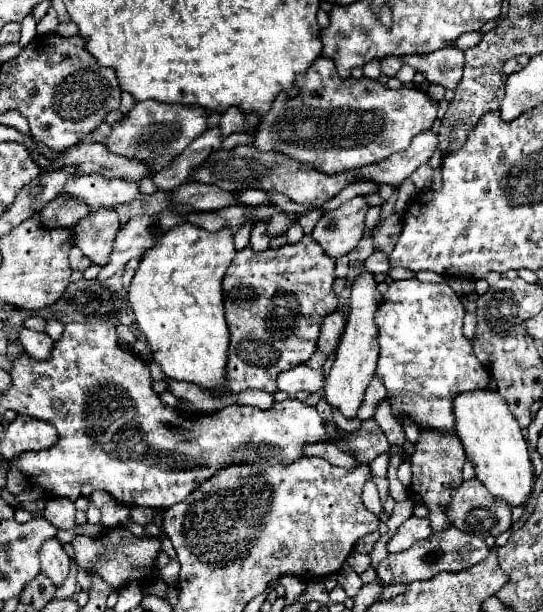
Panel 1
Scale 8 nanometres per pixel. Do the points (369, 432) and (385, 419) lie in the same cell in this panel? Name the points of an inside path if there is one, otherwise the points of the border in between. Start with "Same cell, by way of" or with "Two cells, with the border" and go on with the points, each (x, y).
Two cells, with the border (374, 418), (377, 421), (377, 424), (379, 424), (379, 426), (383, 429), (383, 432), (387, 435), (387, 440), (390, 442), (390, 445)

